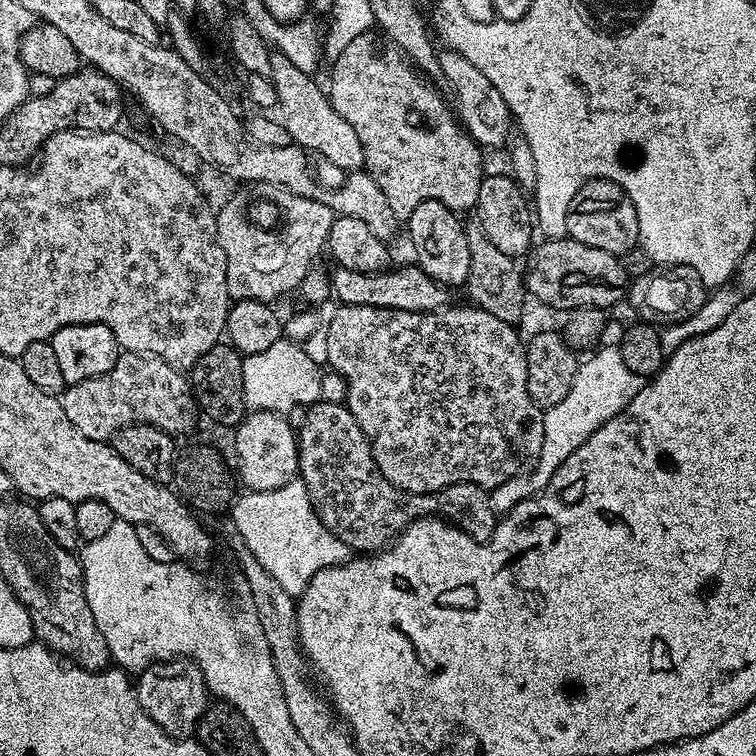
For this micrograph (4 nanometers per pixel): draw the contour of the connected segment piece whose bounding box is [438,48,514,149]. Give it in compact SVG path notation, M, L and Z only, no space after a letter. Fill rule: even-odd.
M441 49L438 58L441 77L445 77L454 90L458 102L457 115L473 140L485 149L496 148L504 142L506 144L510 128L514 126L514 117L497 88L472 62L456 51Z

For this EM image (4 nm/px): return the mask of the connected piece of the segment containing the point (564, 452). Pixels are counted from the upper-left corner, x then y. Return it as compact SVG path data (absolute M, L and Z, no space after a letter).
M597 347L591 353L588 361L581 363L574 374L574 386L553 408L544 412L544 433L542 434L542 450L538 454L535 463L531 465L520 476L510 478L502 482L502 486L491 489L488 497L490 506L497 514L503 514L514 510L518 502L526 502L531 496L536 496L547 488L554 470L594 434L610 418L614 418L618 413L627 408L628 403L638 394L642 387L642 378L634 374L626 367L626 362L622 362L622 354L619 347L612 348Z

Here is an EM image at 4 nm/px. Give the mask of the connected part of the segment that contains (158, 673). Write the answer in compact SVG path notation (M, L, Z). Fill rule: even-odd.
M157 660L139 673L134 684L142 710L167 736L188 738L195 733L196 723L208 709L210 693L202 670L192 660Z

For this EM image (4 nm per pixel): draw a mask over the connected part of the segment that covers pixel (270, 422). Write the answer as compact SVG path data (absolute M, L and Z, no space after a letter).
M252 410L235 425L237 464L235 467L238 469L239 483L245 489L253 492L276 490L297 479L300 471L300 451L296 445L298 432L294 424L288 420L291 419L287 415L278 412Z

